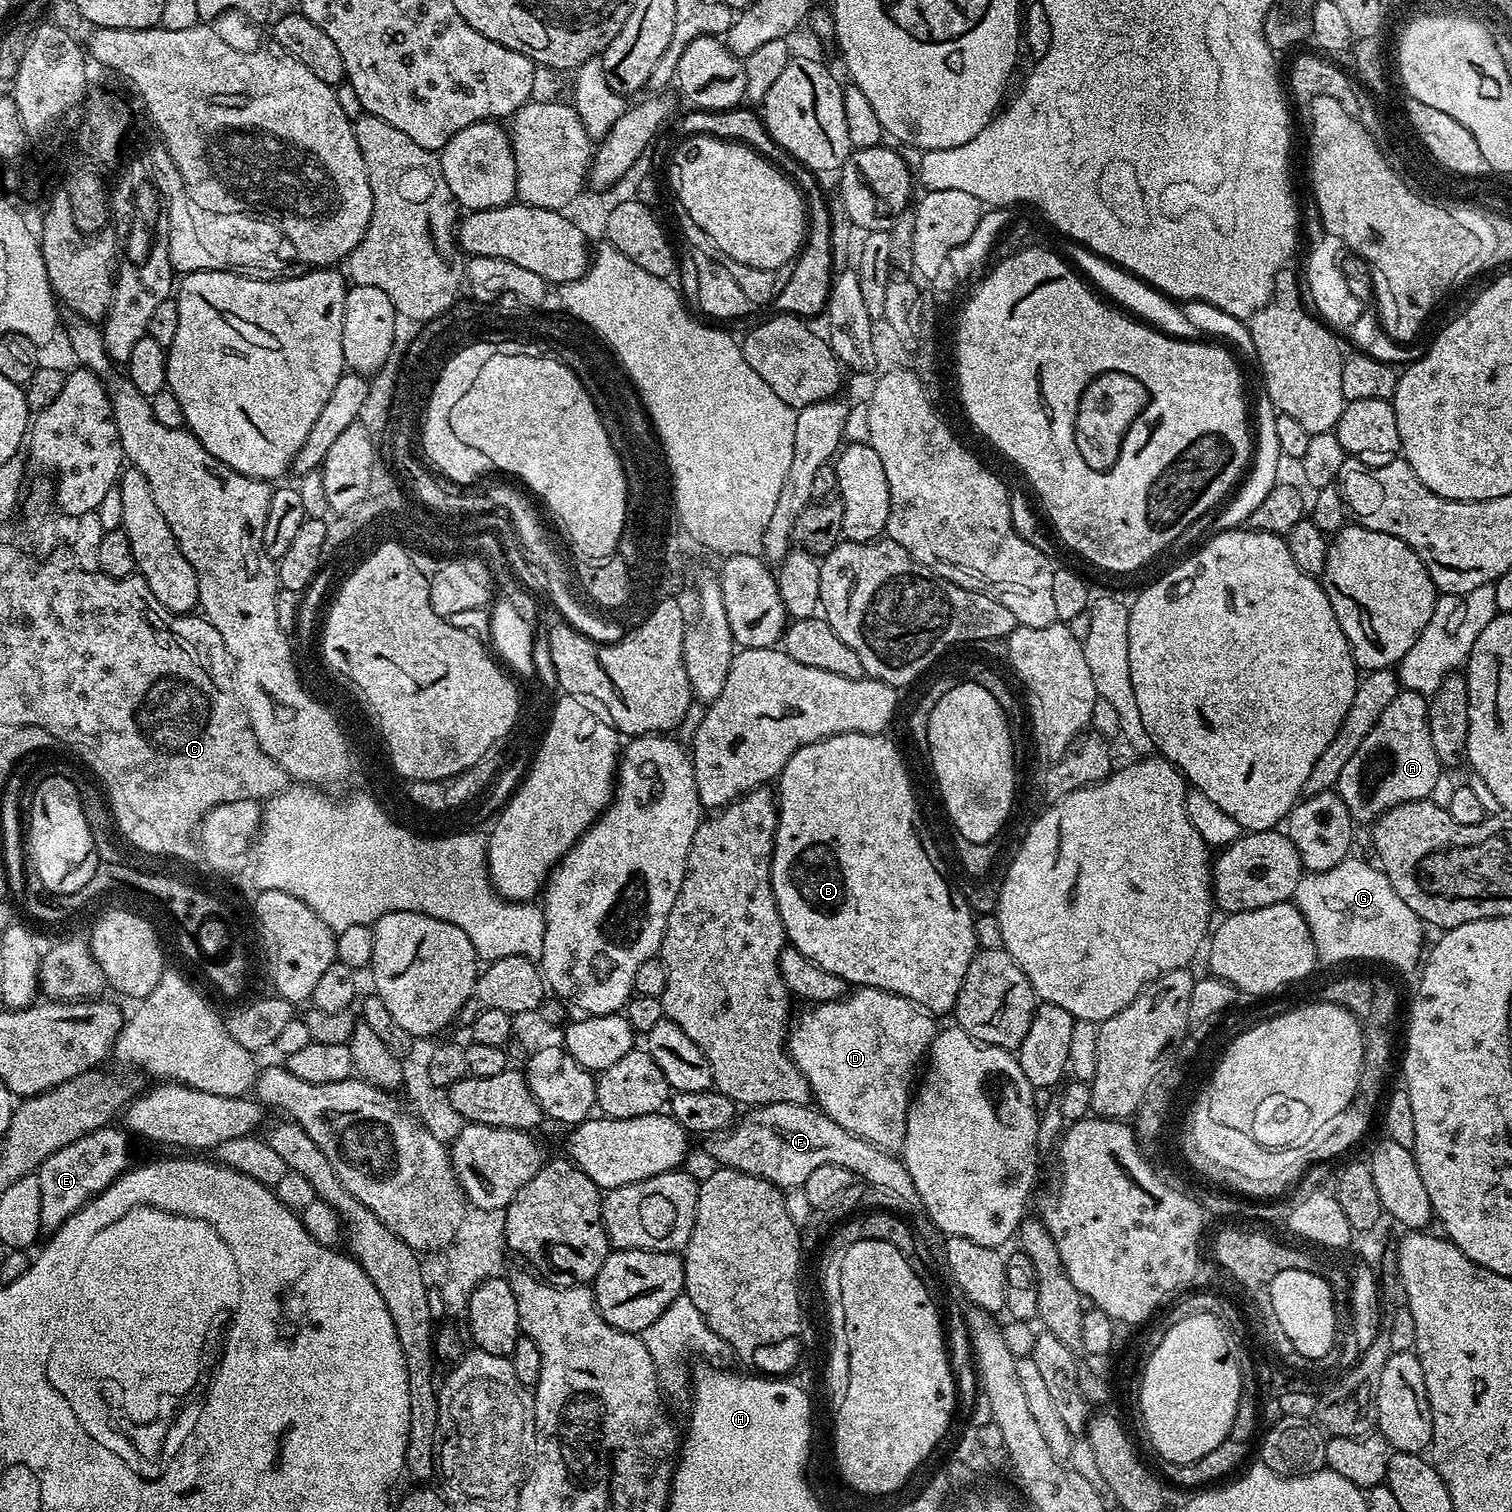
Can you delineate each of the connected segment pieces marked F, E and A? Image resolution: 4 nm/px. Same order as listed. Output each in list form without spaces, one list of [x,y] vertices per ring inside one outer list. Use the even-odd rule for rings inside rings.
[[[778,1102],[745,1112],[731,1130],[717,1135],[709,1146],[708,1152],[717,1165],[761,1176],[781,1190],[799,1189],[818,1166],[846,1166],[865,1185],[885,1188],[908,1204],[917,1203],[916,1187],[899,1155],[850,1134],[819,1107]]]
[[[120,1126],[99,1128],[85,1132],[82,1138],[62,1146],[40,1163],[38,1175],[42,1186],[41,1229],[55,1230],[71,1221],[76,1211],[88,1201],[96,1199],[129,1171],[132,1160],[132,1144],[129,1133]],[[117,1127],[117,1128],[116,1128]],[[129,1140],[129,1141],[128,1141]]]
[[[1401,690],[1394,702],[1382,710],[1382,718],[1378,718],[1370,734],[1362,738],[1362,746],[1354,750],[1354,758],[1342,766],[1335,791],[1346,802],[1353,821],[1374,822],[1389,808],[1429,799],[1440,775],[1442,765],[1438,754],[1434,754],[1434,742],[1430,742],[1428,700],[1421,692]]]

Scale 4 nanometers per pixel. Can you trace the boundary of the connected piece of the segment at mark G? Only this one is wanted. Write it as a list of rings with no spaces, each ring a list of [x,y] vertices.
[[[1349,858],[1325,872],[1301,875],[1294,903],[1310,926],[1321,961],[1340,964],[1343,960],[1380,960],[1384,956],[1386,963],[1404,972],[1421,963],[1425,925],[1394,894],[1390,882],[1375,863]]]

